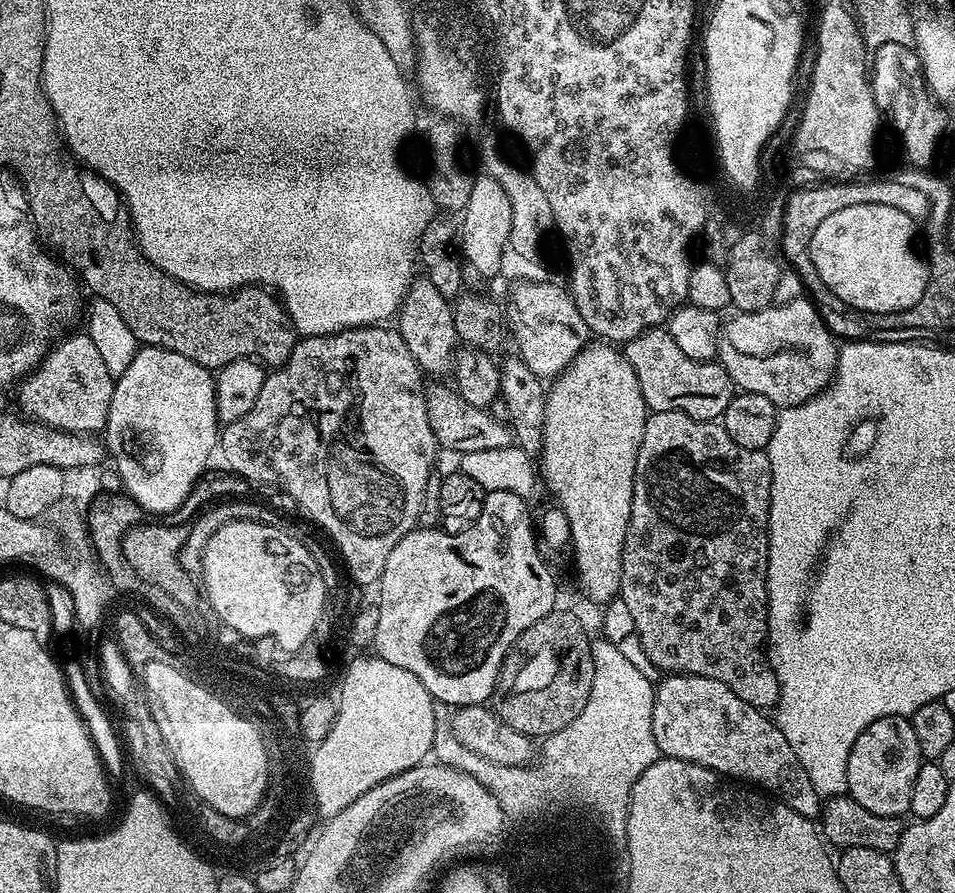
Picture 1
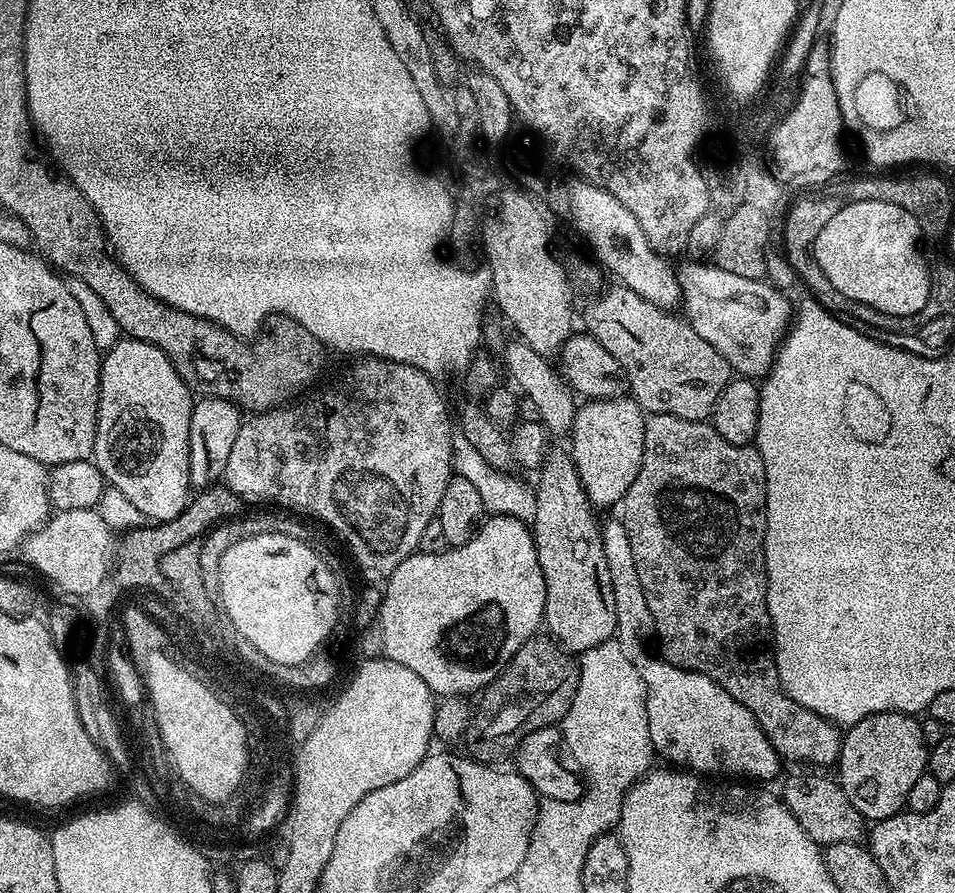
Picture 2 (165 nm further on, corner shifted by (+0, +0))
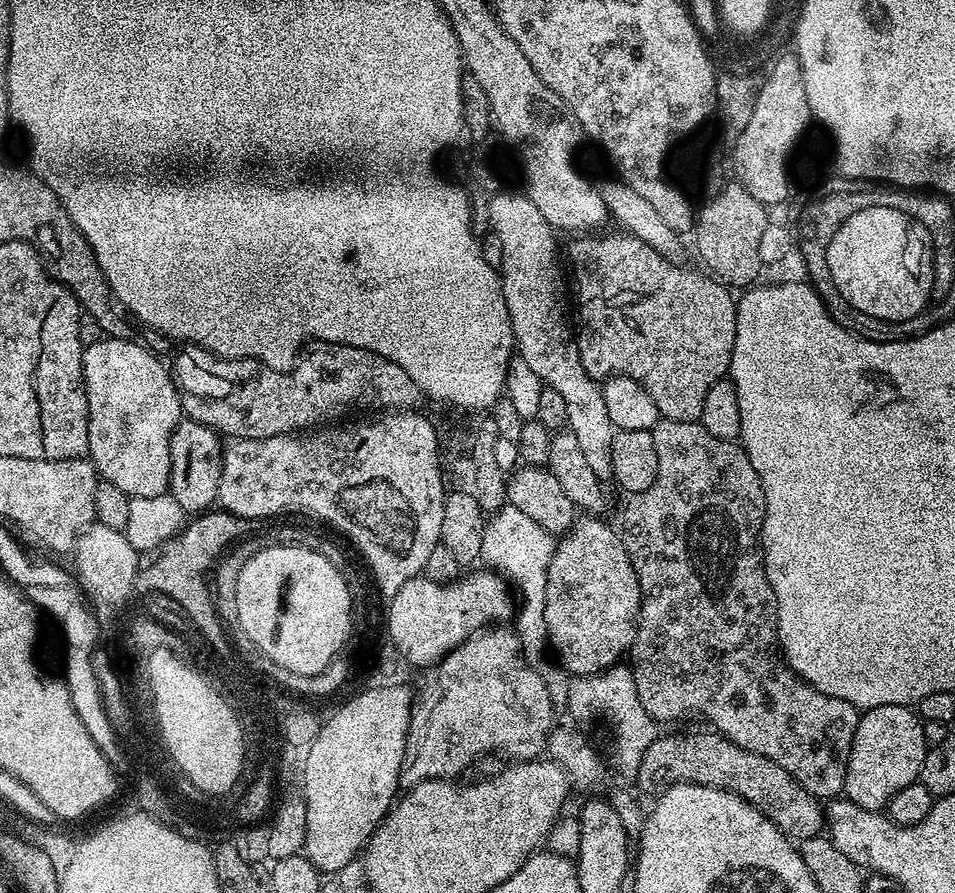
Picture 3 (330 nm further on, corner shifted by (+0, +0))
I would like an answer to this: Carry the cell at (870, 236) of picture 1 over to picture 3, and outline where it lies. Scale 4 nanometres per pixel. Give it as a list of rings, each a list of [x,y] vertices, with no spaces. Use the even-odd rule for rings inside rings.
[[[870,206],[866,210],[858,210],[858,214],[850,214],[850,218],[846,218],[846,222],[842,222],[842,226],[838,226],[834,238],[830,238],[830,246],[826,250],[826,263],[830,270],[830,278],[834,286],[838,288],[838,293],[842,294],[842,298],[846,298],[846,302],[854,306],[855,310],[876,319],[887,320],[890,323],[902,323],[903,320],[912,320],[923,313],[922,310],[927,306],[928,299],[933,299],[934,296],[932,291],[934,257],[932,255],[930,234],[922,226],[922,222],[910,218],[910,214],[906,214],[902,210],[890,210],[890,206]]]

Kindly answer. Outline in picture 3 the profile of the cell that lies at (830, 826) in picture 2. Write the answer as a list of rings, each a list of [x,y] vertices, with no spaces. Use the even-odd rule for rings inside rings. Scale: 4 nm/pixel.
[[[715,730],[707,731],[692,732],[689,736],[684,732],[677,736],[657,735],[650,750],[642,756],[638,771],[641,786],[663,790],[670,784],[701,784],[733,792],[762,810],[762,814],[766,814],[766,818],[770,818],[770,822],[774,822],[774,826],[778,826],[778,830],[793,842],[825,831],[826,812],[821,801],[810,795],[789,772],[782,770],[778,762],[742,750],[742,746],[730,742]]]

